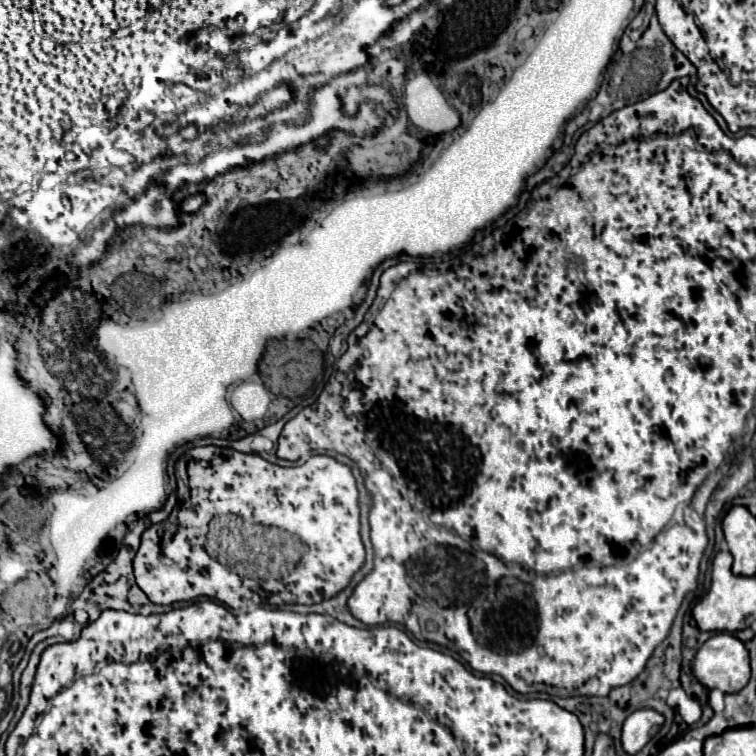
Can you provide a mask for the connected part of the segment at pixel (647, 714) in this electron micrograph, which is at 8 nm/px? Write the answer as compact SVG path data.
M646 707L646 709L636 709L634 713L630 713L622 729L624 751L630 755L638 753L654 735L658 723L664 723L664 715L658 713L656 709Z

